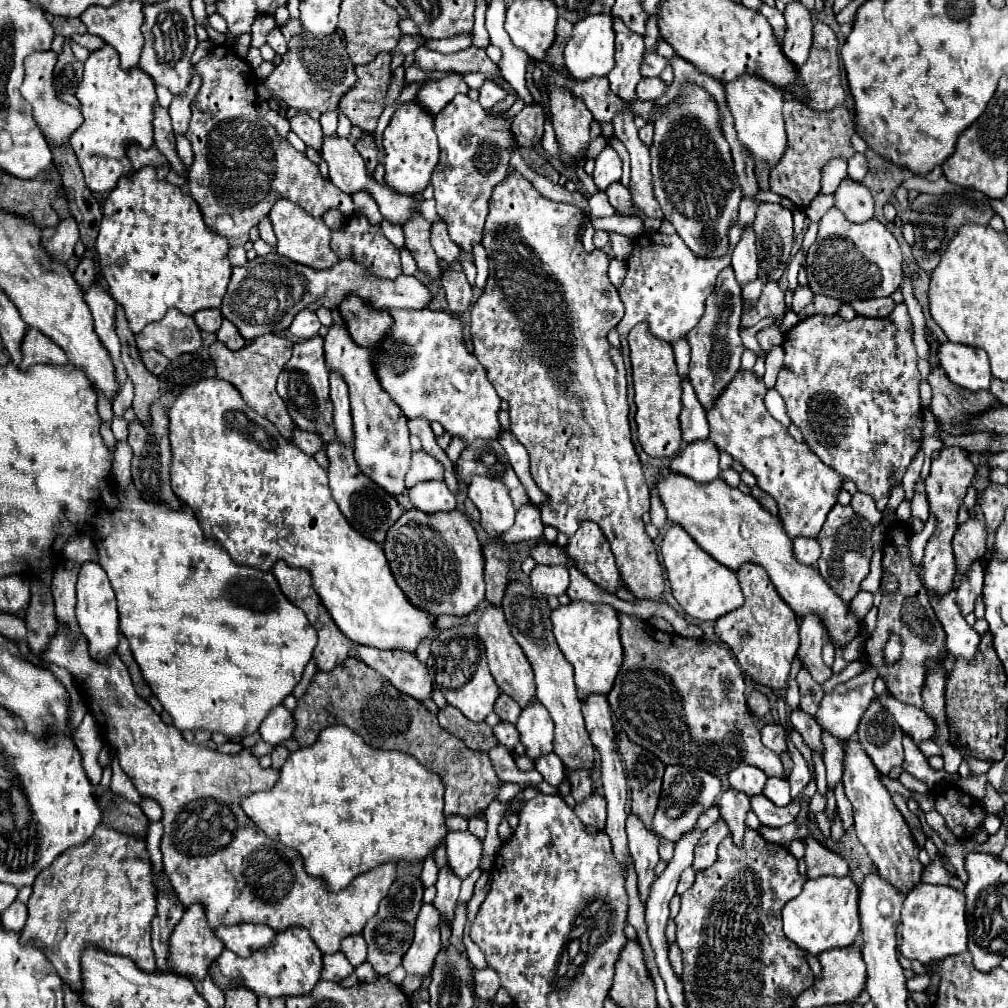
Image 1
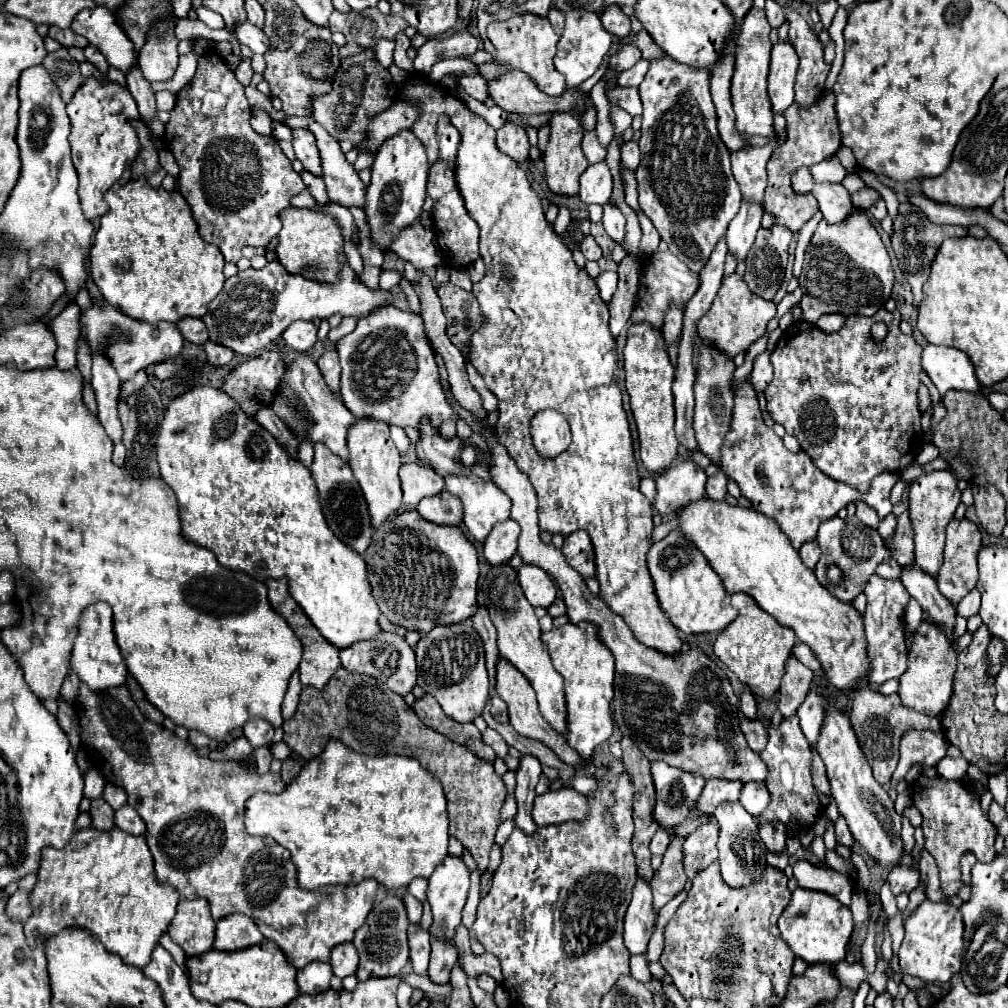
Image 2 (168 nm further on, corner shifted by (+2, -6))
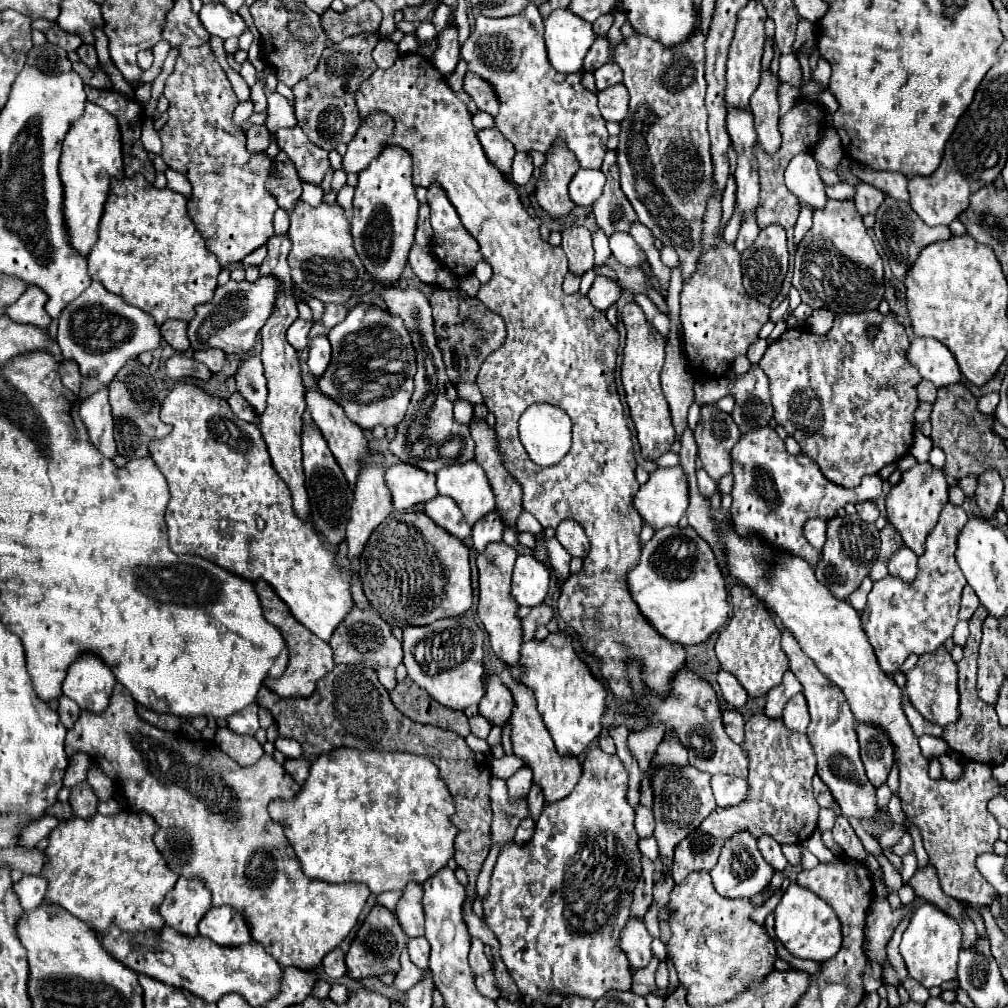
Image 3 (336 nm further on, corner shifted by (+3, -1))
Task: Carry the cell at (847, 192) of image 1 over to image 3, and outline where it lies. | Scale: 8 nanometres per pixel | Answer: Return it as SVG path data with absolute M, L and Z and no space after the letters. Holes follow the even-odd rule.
M810 153L796 155L786 167L786 187L794 193L802 203L808 203L812 209L824 207L828 201L824 193L824 183L818 177L816 161Z

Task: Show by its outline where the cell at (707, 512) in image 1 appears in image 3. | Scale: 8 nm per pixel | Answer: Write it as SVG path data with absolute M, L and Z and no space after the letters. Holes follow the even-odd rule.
M718 523L726 543L728 571L738 581L750 587L764 603L768 603L782 625L788 627L802 651L814 659L816 667L842 689L856 721L880 727L892 747L894 763L900 773L898 797L902 811L910 823L920 829L922 845L928 853L930 865L938 873L940 887L946 895L958 897L968 903L990 907L996 899L994 887L976 871L976 857L992 853L998 841L1000 825L988 813L986 803L1000 793L1000 783L994 779L990 765L968 761L964 763L962 787L954 787L950 781L934 781L928 775L928 759L920 753L918 739L914 737L908 719L902 711L902 691L876 663L874 651L860 627L858 611L848 603L830 595L828 587L814 577L814 569L798 557L776 555L772 547L766 547L760 539L738 537L734 527ZM984 897L984 903L978 903Z

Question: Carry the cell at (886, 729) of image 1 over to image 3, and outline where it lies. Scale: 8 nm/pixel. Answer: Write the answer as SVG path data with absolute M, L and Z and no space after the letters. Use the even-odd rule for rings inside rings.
M858 723L856 727L858 733L858 743L860 743L860 757L866 769L866 777L874 787L880 787L886 783L886 777L892 769L892 759L894 759L894 747L882 735L882 731Z

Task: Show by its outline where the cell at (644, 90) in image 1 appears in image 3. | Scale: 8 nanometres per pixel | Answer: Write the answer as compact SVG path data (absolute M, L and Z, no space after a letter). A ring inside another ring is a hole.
M622 83L612 85L604 91L596 93L598 97L598 109L600 115L606 121L620 121L626 117L628 111L628 95L626 95L626 87L622 87Z

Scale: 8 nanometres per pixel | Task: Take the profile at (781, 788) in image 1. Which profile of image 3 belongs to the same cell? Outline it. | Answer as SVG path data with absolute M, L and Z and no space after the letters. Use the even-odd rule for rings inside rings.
M712 775L710 787L718 807L734 807L734 803L742 803L746 799L746 779L730 777L730 775Z

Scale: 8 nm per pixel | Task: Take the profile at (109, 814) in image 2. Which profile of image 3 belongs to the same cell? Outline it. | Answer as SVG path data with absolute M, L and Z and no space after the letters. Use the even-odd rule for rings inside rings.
M86 781L74 785L70 789L70 805L74 809L74 815L78 817L92 817L96 813L96 803L98 797L94 795L94 791L90 789L90 785Z

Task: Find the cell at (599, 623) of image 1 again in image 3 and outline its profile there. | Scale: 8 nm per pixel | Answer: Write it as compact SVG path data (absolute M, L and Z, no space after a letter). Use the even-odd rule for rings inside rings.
M550 633L544 641L532 639L522 643L518 667L510 665L508 671L514 681L534 691L538 713L554 739L558 755L578 757L588 749L592 739L600 735L606 689L574 653L570 637L564 633Z

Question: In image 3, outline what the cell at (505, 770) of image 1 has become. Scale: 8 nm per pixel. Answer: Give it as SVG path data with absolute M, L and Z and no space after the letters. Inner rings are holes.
M469 734L465 741L467 745L475 752L482 752L484 754L491 754L491 746L482 739L476 738L473 734Z

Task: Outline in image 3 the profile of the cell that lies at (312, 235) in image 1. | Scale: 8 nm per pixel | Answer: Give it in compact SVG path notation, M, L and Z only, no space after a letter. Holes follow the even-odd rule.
M298 201L294 211L288 213L290 215L290 239L292 239L292 251L288 255L288 263L292 269L292 279L296 283L296 287L300 291L304 291L306 295L312 295L320 301L332 301L332 303L346 303L366 281L366 271L352 247L352 239L350 239L350 223L346 219L346 213L340 205L328 205L328 203L320 203L318 207L310 207L304 201Z

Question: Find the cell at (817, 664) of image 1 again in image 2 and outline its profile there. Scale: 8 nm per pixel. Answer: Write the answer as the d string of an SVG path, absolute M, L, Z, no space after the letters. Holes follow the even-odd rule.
M795 654L789 656L785 676L781 680L781 700L779 700L779 710L783 716L791 716L799 704L805 700L809 694L809 686L813 682L813 670L801 664Z

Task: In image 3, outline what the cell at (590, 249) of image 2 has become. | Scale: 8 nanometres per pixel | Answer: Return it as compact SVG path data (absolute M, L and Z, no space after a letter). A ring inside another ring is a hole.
M570 227L562 233L562 249L568 257L572 275L584 275L594 267L594 249L590 231L584 227Z

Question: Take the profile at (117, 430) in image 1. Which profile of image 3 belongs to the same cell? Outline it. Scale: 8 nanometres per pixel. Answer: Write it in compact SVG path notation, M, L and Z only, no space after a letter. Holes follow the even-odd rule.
M102 389L92 395L92 399L86 399L80 403L80 417L82 423L88 429L90 443L108 459L116 455L116 443L114 443L114 419L110 417L110 405L106 399L106 391Z

